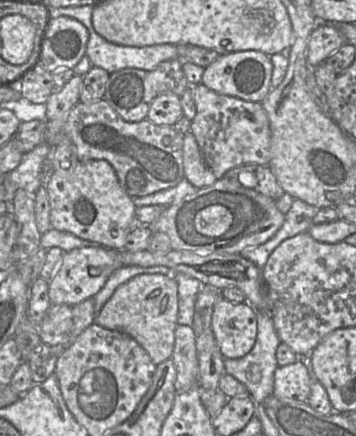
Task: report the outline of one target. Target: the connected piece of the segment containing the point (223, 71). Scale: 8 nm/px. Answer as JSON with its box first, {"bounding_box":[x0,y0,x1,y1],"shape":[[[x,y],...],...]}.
{"bounding_box":[201,50,272,103],"shape":[[[255,50],[238,51],[220,55],[205,67],[201,83],[219,94],[261,103],[271,90],[272,70],[270,56],[265,53]]]}

